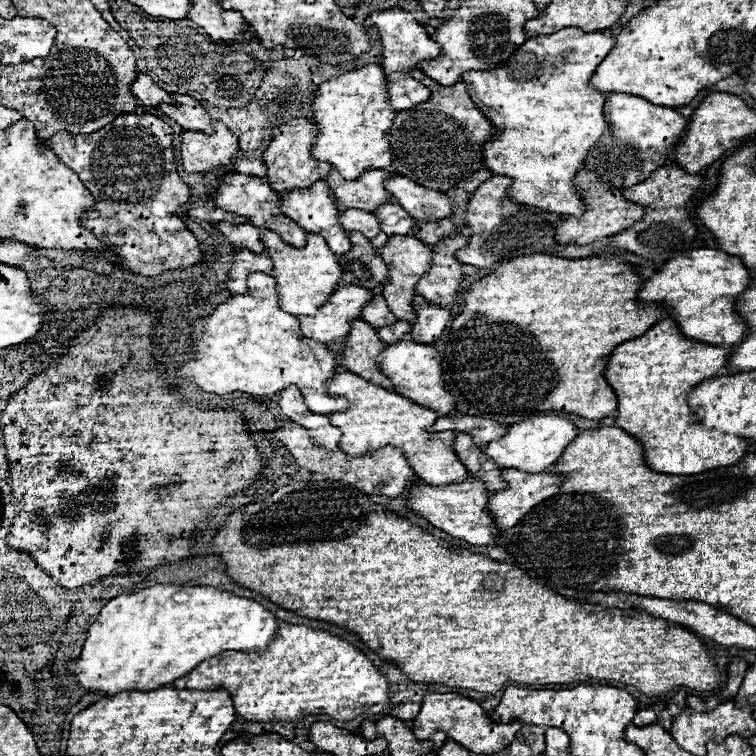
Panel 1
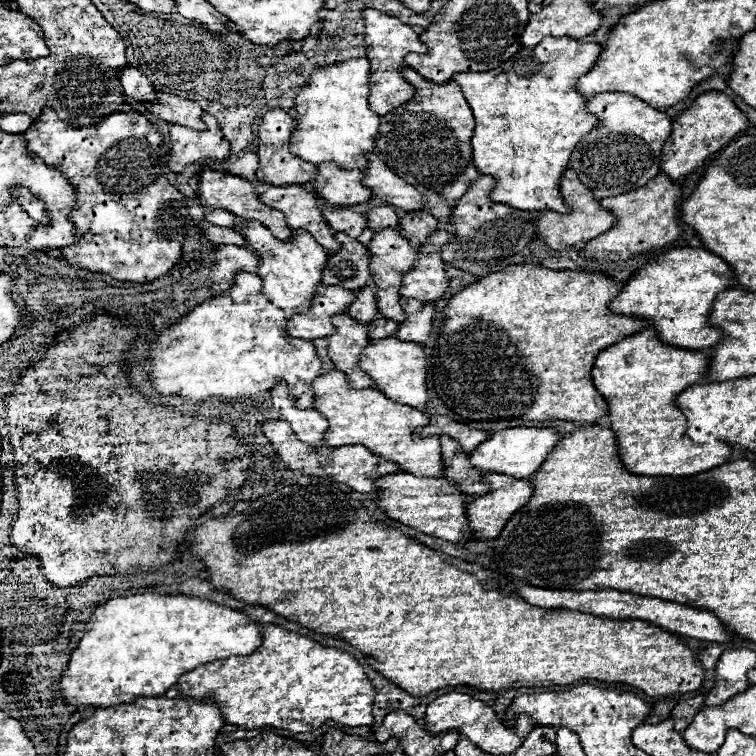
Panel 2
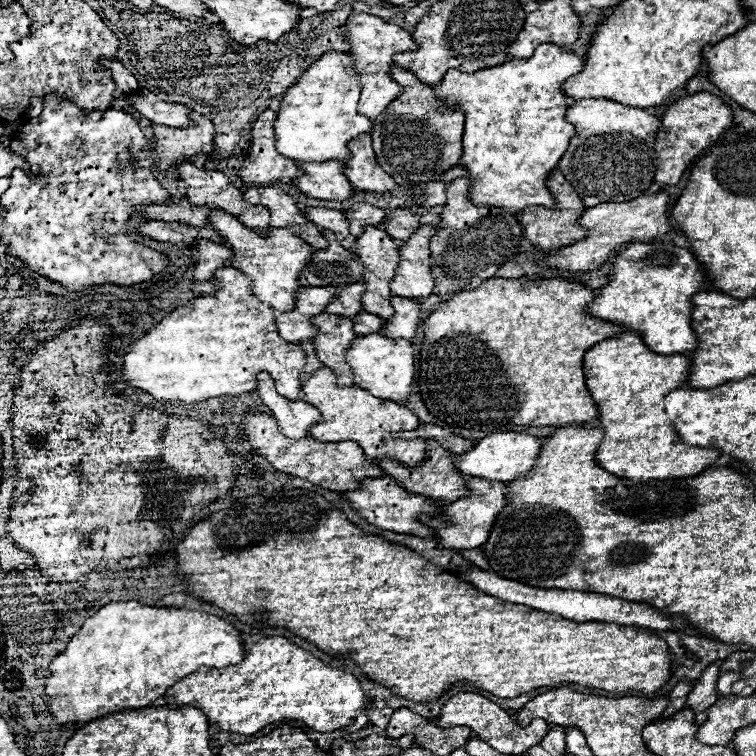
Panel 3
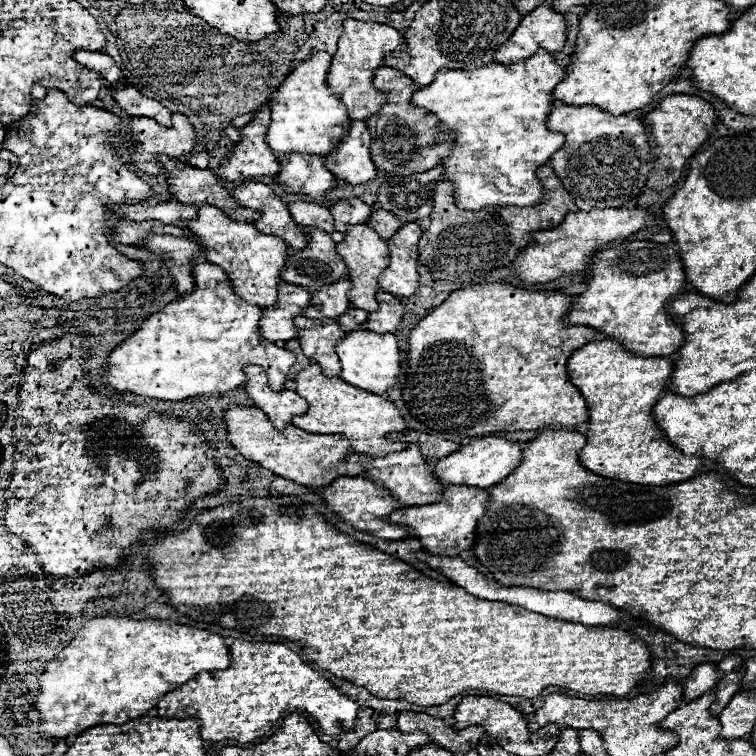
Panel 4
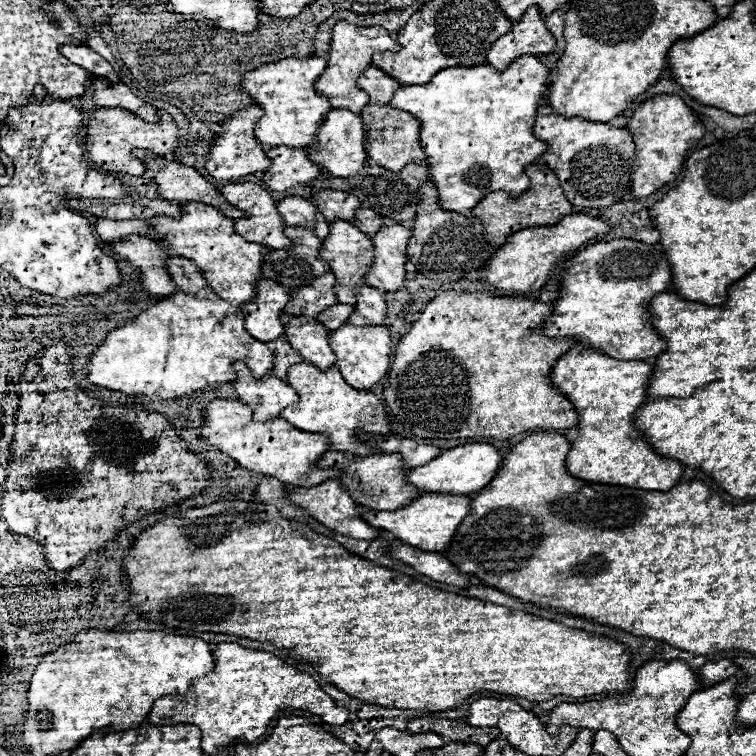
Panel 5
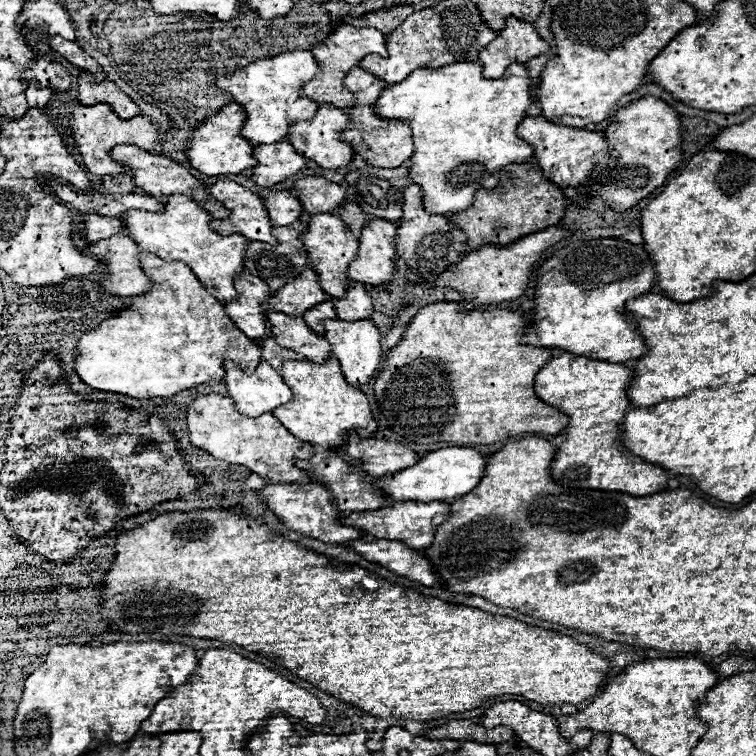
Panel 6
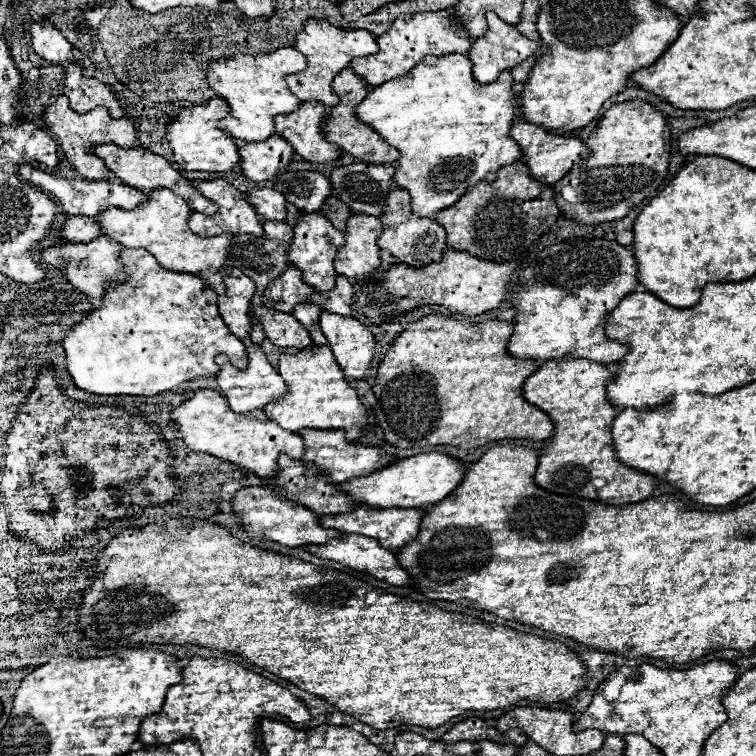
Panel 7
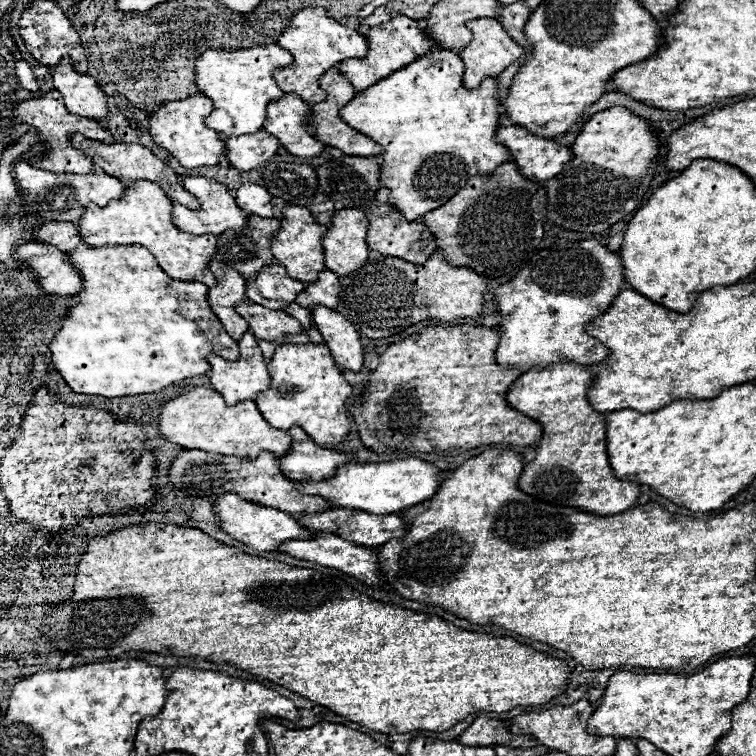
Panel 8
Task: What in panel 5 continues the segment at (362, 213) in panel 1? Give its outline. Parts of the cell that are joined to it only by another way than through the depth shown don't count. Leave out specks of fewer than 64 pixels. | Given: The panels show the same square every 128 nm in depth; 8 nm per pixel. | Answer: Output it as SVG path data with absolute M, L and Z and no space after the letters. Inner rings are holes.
M288 196L280 202L276 202L278 214L286 226L304 226L312 228L316 226L316 214L320 212L312 202L300 196Z

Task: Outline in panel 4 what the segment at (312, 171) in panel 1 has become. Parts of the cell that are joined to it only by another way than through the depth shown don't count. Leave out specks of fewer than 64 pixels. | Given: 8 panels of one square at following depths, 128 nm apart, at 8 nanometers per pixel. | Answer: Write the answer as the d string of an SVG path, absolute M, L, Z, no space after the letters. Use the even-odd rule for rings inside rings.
M270 108L252 112L252 120L240 130L240 142L234 144L232 156L218 168L218 178L226 182L248 180L254 176L274 176L280 172L278 158L264 142L270 124Z

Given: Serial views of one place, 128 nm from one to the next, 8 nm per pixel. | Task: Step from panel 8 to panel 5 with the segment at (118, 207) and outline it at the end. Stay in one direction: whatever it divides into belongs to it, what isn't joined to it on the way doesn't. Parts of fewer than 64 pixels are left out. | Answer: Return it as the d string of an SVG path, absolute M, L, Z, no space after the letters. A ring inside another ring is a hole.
M182 204L184 216L178 220L168 220L168 216L158 216L156 220L148 220L150 238L160 242L172 256L182 256L192 260L200 272L204 274L208 286L222 300L244 304L254 300L256 282L260 280L260 262L264 246L256 242L244 240L240 234L232 230L232 220L220 216L220 212L212 206L204 204Z

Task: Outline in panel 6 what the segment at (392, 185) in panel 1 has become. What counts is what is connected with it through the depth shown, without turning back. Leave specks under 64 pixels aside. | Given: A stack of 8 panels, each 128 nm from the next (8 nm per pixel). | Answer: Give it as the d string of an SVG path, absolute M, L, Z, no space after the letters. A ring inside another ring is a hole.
M320 104L320 112L316 112L314 120L302 120L302 122L290 124L290 130L288 130L290 138L288 138L288 142L294 146L294 150L298 154L302 154L308 160L314 160L322 168L330 168L330 170L344 168L354 158L352 146L348 146L348 144L338 140L340 132L346 128L346 124L348 124L348 116L344 114L344 110L334 108L330 104Z

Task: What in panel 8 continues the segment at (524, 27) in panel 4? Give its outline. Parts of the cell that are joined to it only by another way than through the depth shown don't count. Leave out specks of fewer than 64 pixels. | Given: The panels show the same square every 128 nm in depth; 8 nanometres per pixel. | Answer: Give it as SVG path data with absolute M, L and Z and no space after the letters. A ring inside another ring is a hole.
M494 18L468 20L466 28L474 34L472 42L464 50L460 50L460 58L464 62L464 78L462 78L462 82L464 82L466 88L478 88L478 84L484 78L500 74L506 66L510 66L514 60L518 60L522 56L522 52L524 52L524 48L518 46L514 40L510 40L510 36L504 32L500 22L494 20Z

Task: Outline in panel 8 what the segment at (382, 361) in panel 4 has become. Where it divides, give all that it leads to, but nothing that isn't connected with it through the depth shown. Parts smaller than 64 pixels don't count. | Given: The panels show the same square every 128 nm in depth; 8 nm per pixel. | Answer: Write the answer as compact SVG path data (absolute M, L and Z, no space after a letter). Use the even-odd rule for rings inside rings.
M324 306L312 308L312 320L324 336L324 344L330 348L334 360L342 368L358 372L364 362L364 350L360 344L360 334L354 330L354 326L336 310Z

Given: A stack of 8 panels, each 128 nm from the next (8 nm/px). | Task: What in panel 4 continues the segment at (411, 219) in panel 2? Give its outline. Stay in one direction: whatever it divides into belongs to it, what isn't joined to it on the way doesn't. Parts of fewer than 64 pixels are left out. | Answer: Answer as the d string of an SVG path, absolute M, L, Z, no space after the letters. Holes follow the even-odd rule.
M374 210L372 220L368 222L368 226L372 226L372 230L374 230L380 238L386 240L386 238L390 238L390 236L402 226L402 222L396 220L392 214L384 212L384 210Z

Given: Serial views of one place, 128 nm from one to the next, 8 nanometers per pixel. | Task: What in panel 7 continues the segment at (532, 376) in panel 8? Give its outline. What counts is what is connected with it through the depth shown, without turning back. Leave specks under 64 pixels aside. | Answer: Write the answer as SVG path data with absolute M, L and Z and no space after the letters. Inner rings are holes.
M548 360L526 378L522 396L554 422L552 444L542 450L534 474L536 486L552 494L576 494L580 498L624 506L642 502L654 488L654 476L626 468L614 458L610 426L616 408L606 398L606 384L614 374L604 364L590 360Z

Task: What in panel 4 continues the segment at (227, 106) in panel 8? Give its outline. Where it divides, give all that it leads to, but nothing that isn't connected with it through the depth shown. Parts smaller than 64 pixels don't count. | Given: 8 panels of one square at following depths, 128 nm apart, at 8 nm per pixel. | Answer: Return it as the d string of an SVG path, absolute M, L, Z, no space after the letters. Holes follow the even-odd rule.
M318 52L312 60L300 62L270 94L274 106L270 106L272 122L266 132L266 144L274 152L302 152L302 154L328 154L334 144L344 134L342 124L350 118L346 114L346 106L330 92L326 86L326 74L330 68L332 56L326 52Z

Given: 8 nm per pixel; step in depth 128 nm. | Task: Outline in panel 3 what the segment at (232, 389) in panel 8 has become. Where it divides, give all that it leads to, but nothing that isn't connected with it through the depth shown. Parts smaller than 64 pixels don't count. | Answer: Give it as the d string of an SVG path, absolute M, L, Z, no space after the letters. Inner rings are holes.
M258 372L258 386L256 392L260 394L262 402L272 410L280 432L288 438L306 438L308 428L320 420L320 412L312 408L312 404L302 400L288 400L280 396L274 388L274 380L268 376L268 372Z

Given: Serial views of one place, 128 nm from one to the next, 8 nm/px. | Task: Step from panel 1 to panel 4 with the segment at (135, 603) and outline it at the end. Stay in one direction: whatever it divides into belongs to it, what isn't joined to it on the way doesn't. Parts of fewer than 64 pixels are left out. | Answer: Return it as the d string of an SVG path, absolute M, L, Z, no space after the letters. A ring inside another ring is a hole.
M124 616L92 618L62 650L62 658L52 658L38 678L40 692L34 702L40 712L38 732L48 740L66 740L98 724L126 724L128 720L144 716L158 704L160 696L180 688L192 680L192 676L204 670L224 670L228 666L230 650L224 638L206 630L174 624L170 620L130 620Z

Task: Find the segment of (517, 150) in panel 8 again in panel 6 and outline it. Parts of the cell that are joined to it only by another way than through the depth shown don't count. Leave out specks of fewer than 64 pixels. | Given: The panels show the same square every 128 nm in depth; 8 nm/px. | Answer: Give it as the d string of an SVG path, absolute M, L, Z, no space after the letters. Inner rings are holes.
M542 116L536 118L524 118L518 128L518 136L526 140L534 148L534 158L538 166L542 168L544 176L552 180L554 184L568 188L568 186L582 186L588 180L588 174L596 166L608 164L608 142L600 132L588 132L580 128L568 128L568 126L556 126Z

